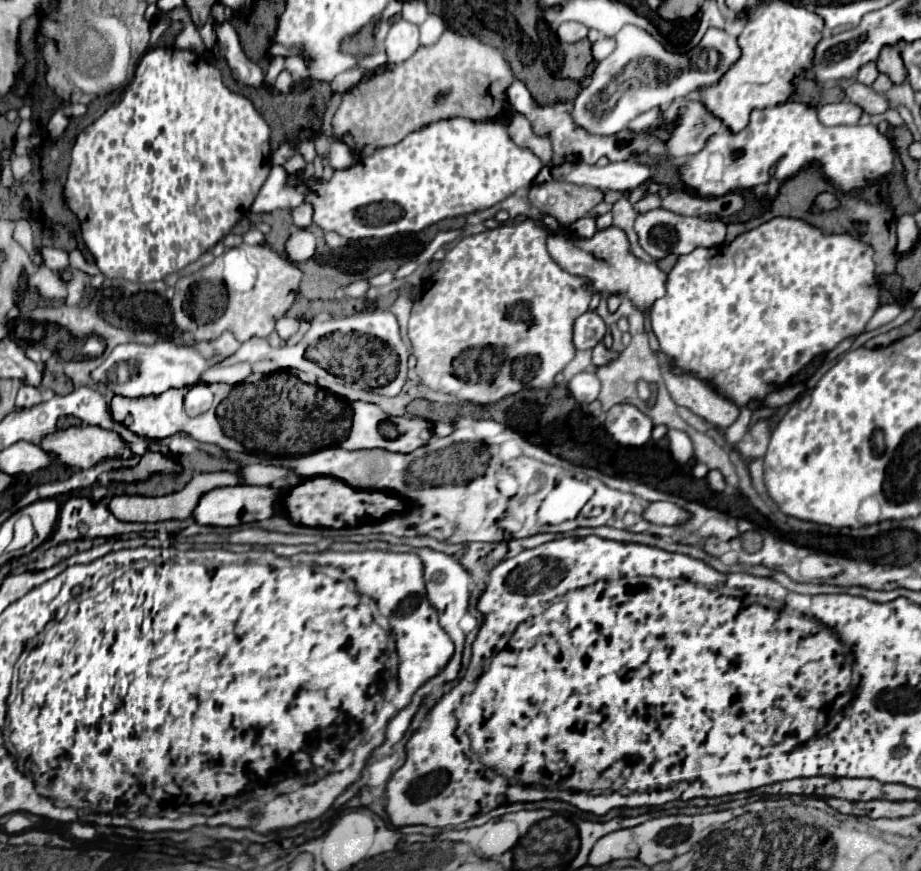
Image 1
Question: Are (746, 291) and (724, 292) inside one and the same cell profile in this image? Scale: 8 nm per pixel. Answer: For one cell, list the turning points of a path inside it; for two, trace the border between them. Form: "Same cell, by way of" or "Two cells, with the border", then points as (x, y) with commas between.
Same cell, by way of (736, 288)

